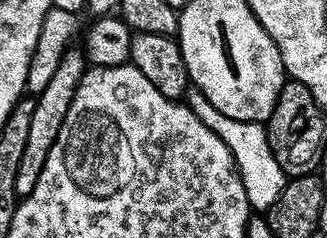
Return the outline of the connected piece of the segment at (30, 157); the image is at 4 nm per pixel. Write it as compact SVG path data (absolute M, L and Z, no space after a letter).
M68 48L64 54L49 87L35 97L33 119L29 122L29 139L25 143L25 155L21 155L21 167L17 167L16 198L22 199L39 188L39 180L45 167L45 159L49 159L49 151L53 143L57 143L57 135L61 131L61 123L65 123L65 115L69 115L69 103L73 103L73 95L81 83L84 73L89 68L88 58L82 48Z

